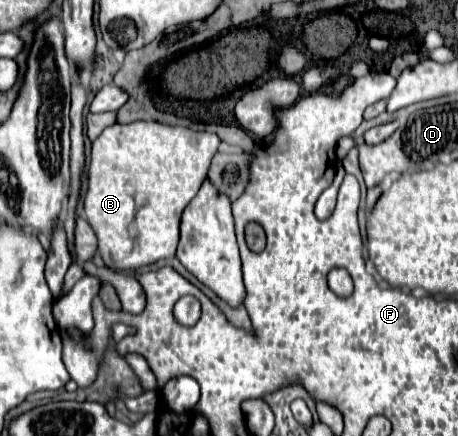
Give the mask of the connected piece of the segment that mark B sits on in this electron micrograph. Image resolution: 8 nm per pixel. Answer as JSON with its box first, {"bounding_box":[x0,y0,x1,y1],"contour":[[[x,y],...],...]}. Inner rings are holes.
{"bounding_box":[84,122,220,270],"contour":[[[160,122],[114,124],[92,142],[84,210],[98,236],[98,252],[102,254],[108,268],[136,270],[158,260],[174,258],[180,240],[180,216],[188,202],[198,194],[204,178],[208,178],[208,166],[218,152],[218,146],[220,138],[212,132],[198,132],[184,126],[166,126]]]}

